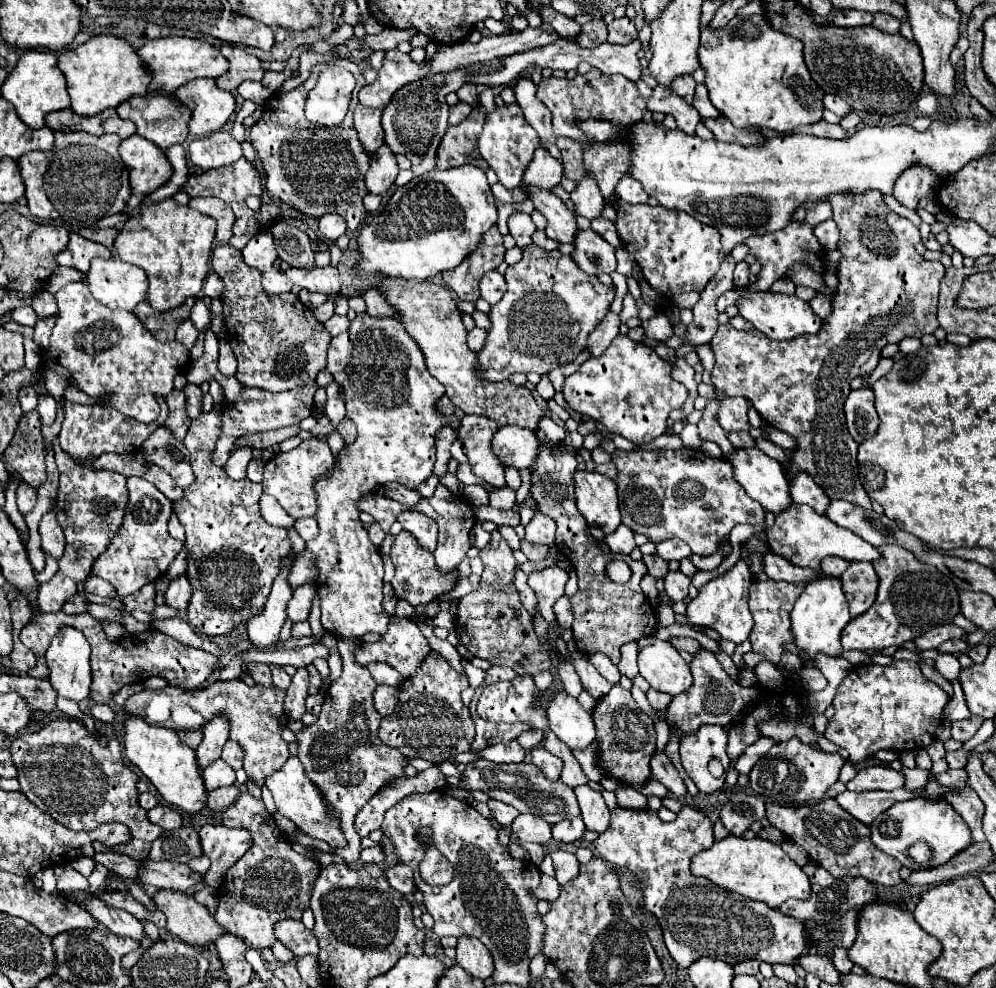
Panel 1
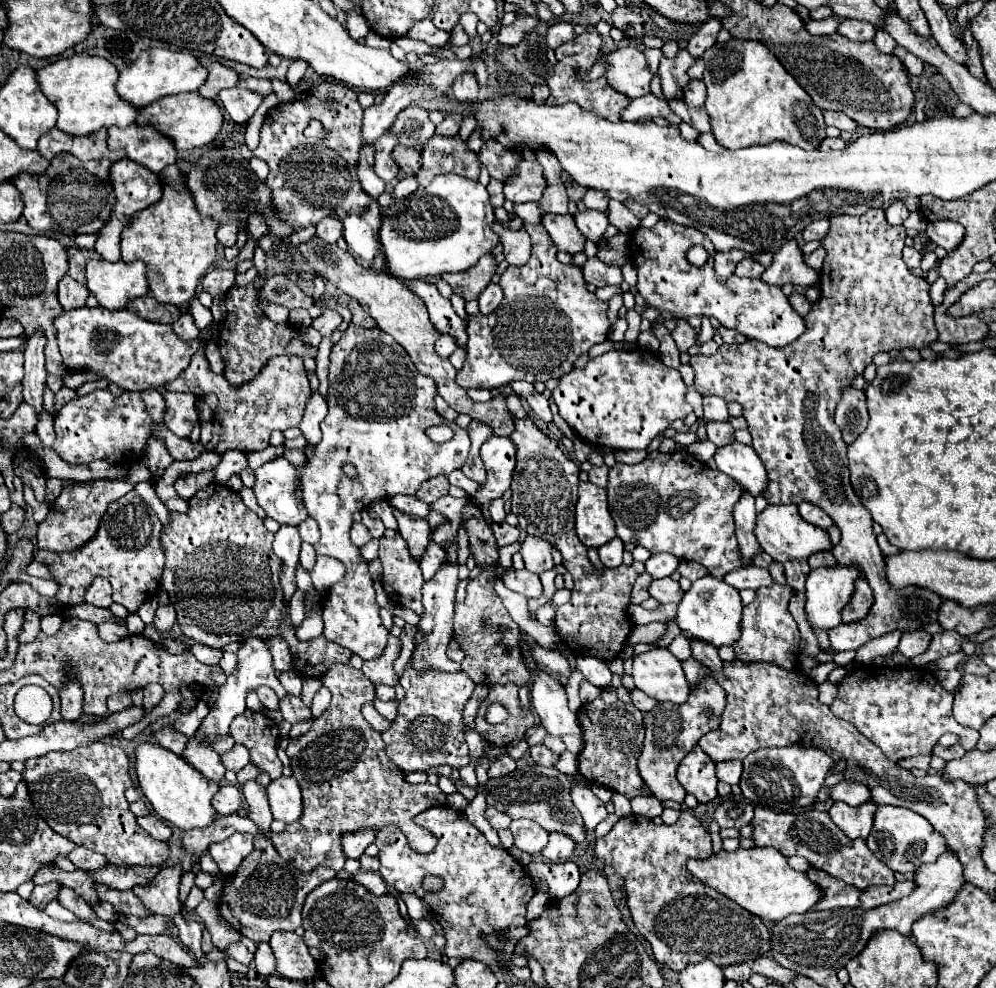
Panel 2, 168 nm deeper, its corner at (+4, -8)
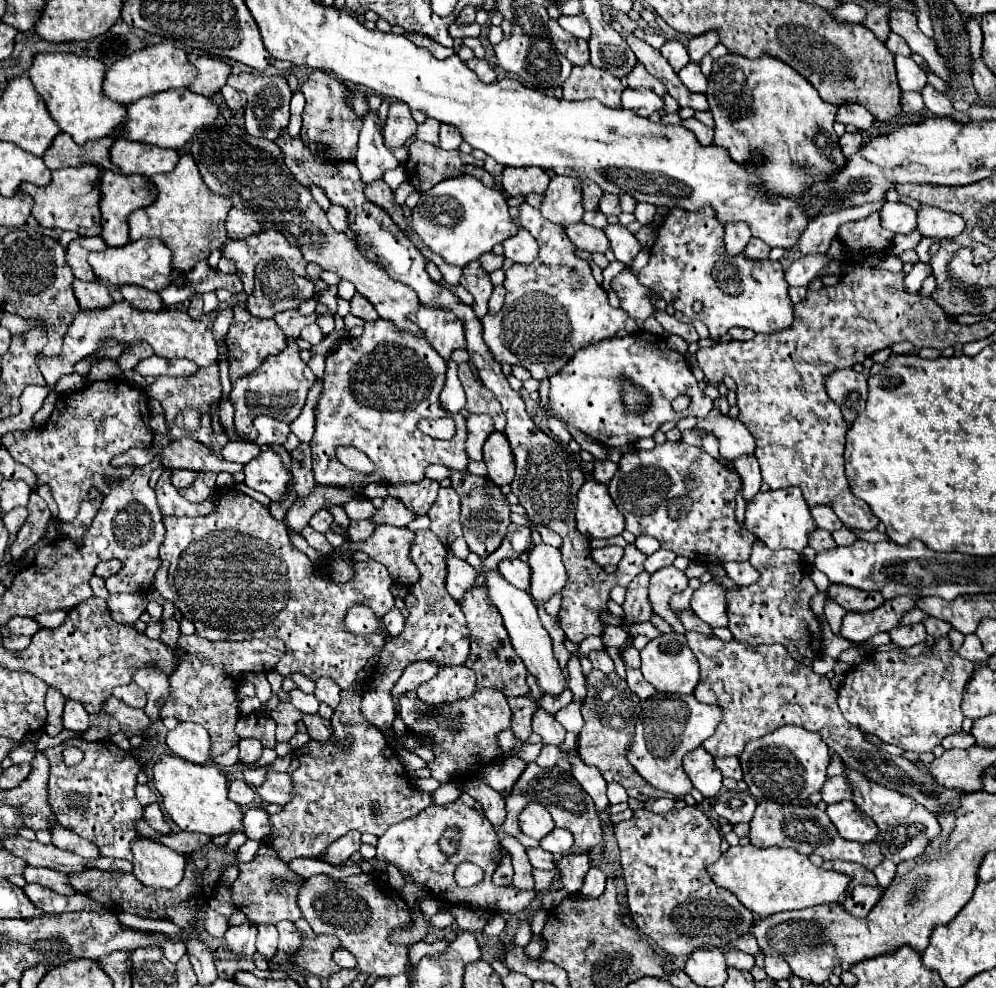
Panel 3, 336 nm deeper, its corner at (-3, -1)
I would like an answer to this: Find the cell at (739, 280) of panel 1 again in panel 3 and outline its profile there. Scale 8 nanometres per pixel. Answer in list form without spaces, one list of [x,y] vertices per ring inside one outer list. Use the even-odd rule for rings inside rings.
[[[752,236],[750,242],[748,242],[748,246],[744,248],[744,254],[748,258],[752,258],[752,260],[764,260],[770,254],[770,246],[766,242],[762,242],[762,240],[758,240],[758,238]]]

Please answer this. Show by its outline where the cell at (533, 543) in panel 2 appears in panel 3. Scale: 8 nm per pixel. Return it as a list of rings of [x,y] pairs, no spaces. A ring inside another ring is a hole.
[[[544,542],[530,550],[530,596],[538,604],[546,604],[556,592],[564,588],[566,570],[560,558],[560,550]]]

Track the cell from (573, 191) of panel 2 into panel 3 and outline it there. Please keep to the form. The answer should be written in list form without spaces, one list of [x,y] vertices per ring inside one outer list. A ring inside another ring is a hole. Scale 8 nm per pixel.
[[[582,182],[582,194],[584,194],[584,200],[582,200],[584,210],[596,210],[604,192],[594,182]]]

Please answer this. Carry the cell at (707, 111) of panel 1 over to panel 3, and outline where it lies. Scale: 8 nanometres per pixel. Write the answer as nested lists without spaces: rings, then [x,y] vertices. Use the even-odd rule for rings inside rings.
[[[696,62],[684,66],[684,70],[680,70],[678,76],[684,82],[684,86],[688,86],[688,90],[706,92],[706,76],[700,72],[700,66]]]

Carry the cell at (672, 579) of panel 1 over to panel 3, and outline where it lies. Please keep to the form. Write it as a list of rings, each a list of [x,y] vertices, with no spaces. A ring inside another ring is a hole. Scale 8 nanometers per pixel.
[[[666,566],[664,570],[654,572],[650,578],[650,602],[654,612],[681,634],[685,634],[686,630],[680,624],[680,620],[676,620],[676,614],[672,614],[670,598],[672,594],[682,592],[686,586],[688,586],[686,574],[674,566]]]

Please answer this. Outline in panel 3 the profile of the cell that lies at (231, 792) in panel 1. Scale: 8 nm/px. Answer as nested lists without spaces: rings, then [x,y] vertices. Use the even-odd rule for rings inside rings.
[[[234,780],[234,782],[230,782],[228,798],[230,798],[232,802],[238,802],[238,806],[246,808],[246,806],[250,806],[250,804],[254,802],[256,794],[254,794],[254,790],[252,790],[244,780]]]

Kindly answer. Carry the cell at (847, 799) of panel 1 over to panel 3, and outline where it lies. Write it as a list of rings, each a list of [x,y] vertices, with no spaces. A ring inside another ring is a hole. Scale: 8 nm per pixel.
[[[852,800],[830,804],[826,808],[826,814],[832,820],[832,824],[836,826],[838,834],[842,834],[844,840],[868,844],[878,834],[878,828],[876,828],[874,820],[868,818],[866,814],[862,814],[860,810],[856,810]]]

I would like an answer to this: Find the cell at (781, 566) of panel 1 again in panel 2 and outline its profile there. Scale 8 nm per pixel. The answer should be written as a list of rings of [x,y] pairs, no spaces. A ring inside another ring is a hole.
[[[741,567],[725,575],[725,583],[733,585],[735,589],[759,589],[763,585],[773,585],[775,579],[767,569],[761,567]]]

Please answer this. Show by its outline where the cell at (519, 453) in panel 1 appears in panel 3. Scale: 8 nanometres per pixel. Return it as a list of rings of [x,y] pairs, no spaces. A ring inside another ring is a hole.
[[[492,432],[484,442],[482,452],[488,478],[498,486],[510,484],[514,480],[514,458],[506,436],[502,432]]]

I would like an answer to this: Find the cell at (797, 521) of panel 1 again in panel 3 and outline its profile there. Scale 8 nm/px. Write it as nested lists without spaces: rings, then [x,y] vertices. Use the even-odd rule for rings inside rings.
[[[782,488],[758,492],[752,502],[746,504],[746,528],[772,550],[792,548],[802,554],[808,546],[808,534],[816,528],[816,522],[812,522],[810,508],[806,506],[800,488]]]

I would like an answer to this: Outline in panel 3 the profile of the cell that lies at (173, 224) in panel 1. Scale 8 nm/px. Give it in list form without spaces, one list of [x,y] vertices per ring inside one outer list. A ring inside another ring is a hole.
[[[188,152],[180,156],[172,172],[152,176],[150,184],[158,192],[156,200],[128,216],[130,240],[138,240],[142,236],[158,236],[172,250],[172,266],[180,272],[190,272],[194,264],[206,260],[212,250],[222,248],[228,242],[224,222],[232,202],[228,202],[224,196],[212,194],[208,186],[204,186],[204,180],[200,178],[200,172]]]

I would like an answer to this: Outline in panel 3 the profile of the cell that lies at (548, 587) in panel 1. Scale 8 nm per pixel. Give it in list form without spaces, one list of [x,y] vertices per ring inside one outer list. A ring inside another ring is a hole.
[[[506,558],[498,564],[498,570],[512,586],[516,586],[520,590],[528,590],[528,586],[530,586],[530,568],[526,566],[526,562],[522,562],[518,558],[514,558],[514,560]]]

